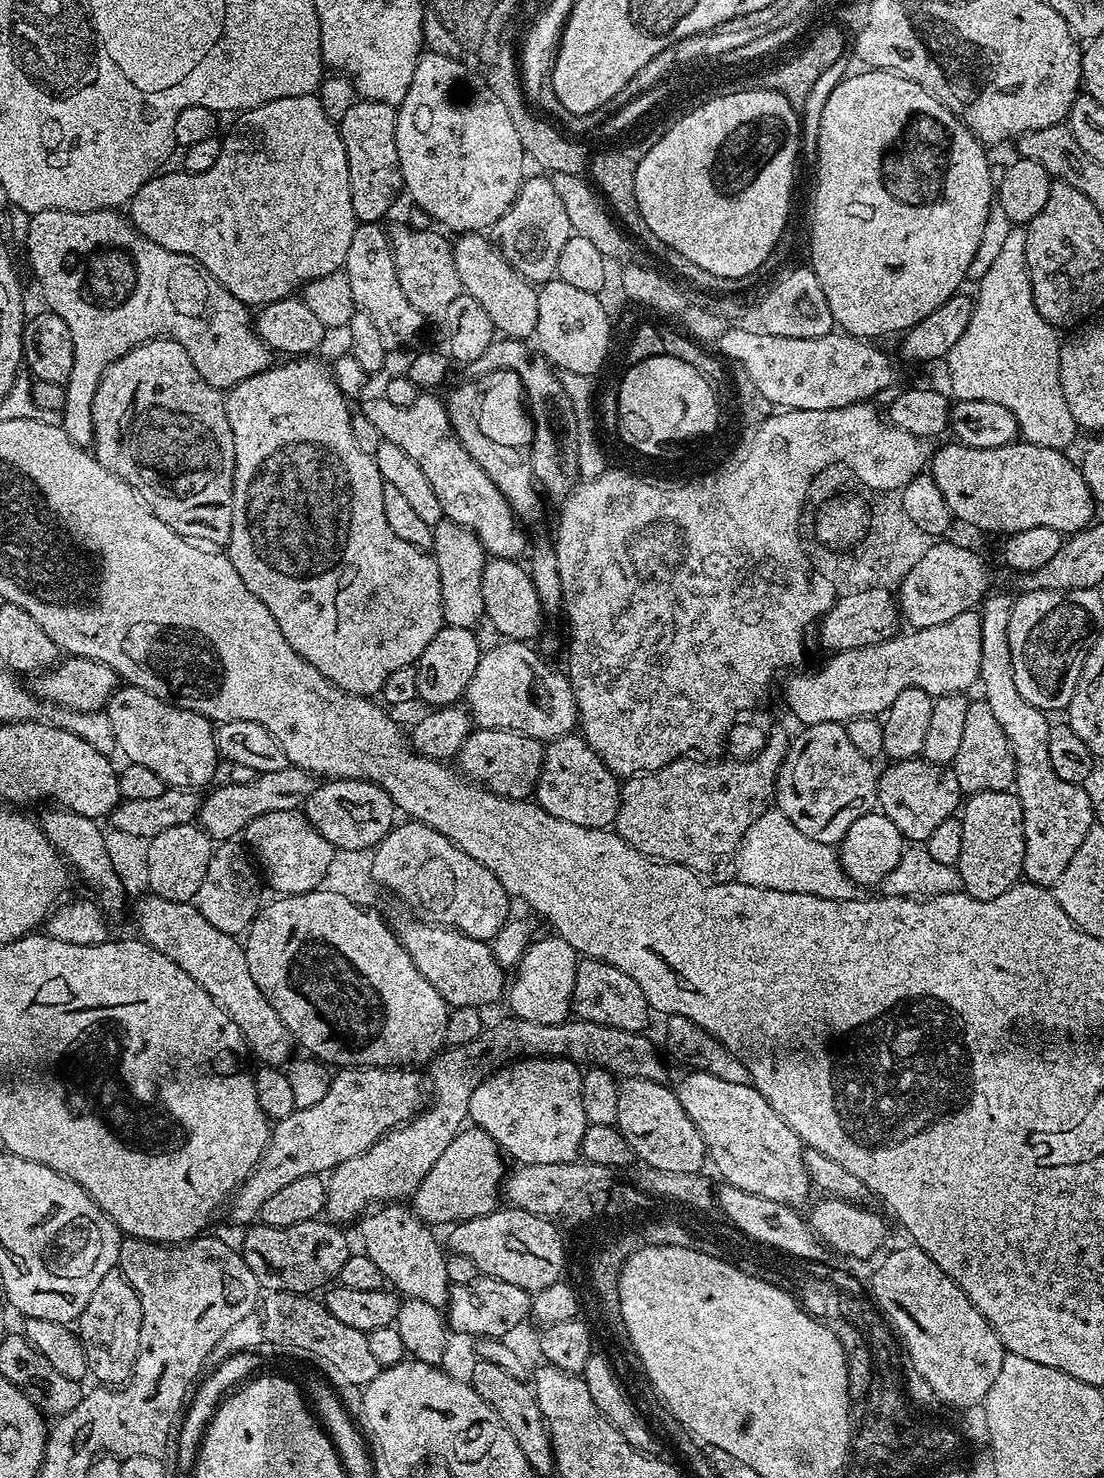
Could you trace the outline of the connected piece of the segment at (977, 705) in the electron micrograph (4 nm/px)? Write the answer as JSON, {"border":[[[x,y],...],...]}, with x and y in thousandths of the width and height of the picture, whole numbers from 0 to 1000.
{"border":[[[884,472],[875,480],[875,489],[871,494],[871,502],[868,502],[868,510],[861,518],[864,526],[868,526],[870,537],[912,536],[920,529],[920,516],[915,507],[915,502],[904,491],[904,486],[890,472]]]}

